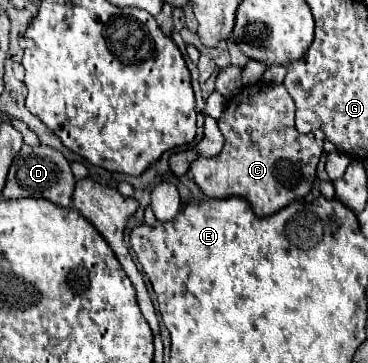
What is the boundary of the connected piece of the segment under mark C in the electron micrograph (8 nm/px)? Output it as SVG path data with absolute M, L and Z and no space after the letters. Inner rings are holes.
M259 82L241 88L241 92L227 102L225 112L217 122L225 136L221 154L215 158L197 158L191 164L193 180L205 196L241 196L251 202L257 216L271 216L309 194L325 136L319 130L309 136L295 130L295 104L283 84Z

